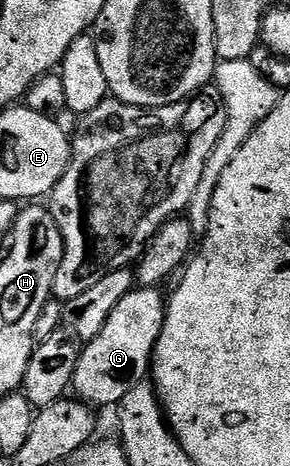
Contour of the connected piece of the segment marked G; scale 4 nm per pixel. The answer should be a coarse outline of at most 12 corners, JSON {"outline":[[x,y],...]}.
{"outline":[[136,286],[86,340],[71,391],[114,408],[144,382],[167,316]]}

